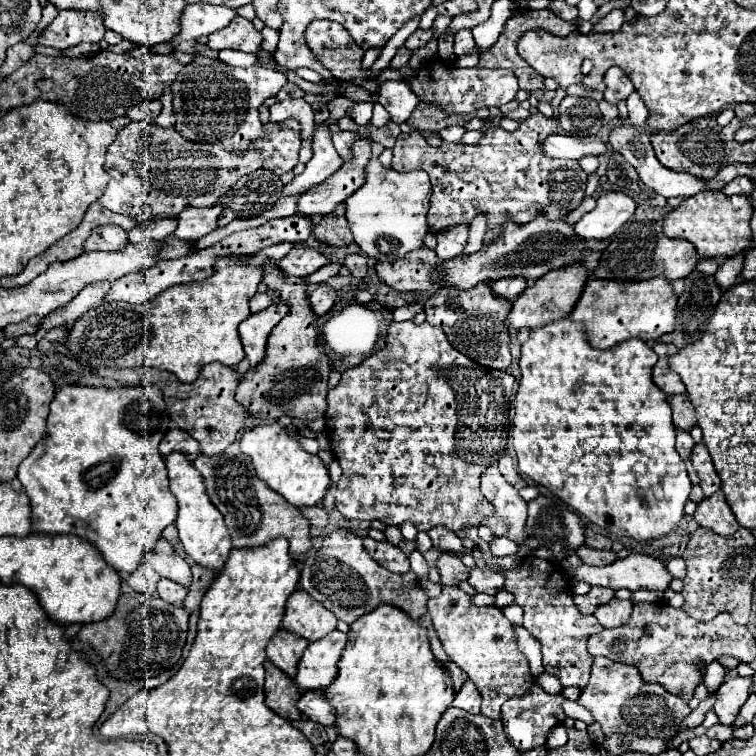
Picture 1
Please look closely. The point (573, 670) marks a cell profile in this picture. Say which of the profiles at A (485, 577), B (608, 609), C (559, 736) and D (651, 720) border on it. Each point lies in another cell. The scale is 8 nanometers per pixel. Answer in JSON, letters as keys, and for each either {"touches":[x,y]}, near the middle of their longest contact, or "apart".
{"A":{"touches":[504,579]},"B":{"touches":[599,621]},"C":"apart","D":{"touches":[589,674]}}

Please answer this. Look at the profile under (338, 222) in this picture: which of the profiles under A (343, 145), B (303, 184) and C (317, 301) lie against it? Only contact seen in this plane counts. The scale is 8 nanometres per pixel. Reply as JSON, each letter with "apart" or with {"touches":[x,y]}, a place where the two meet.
{"A":"apart","B":"apart","C":"apart"}

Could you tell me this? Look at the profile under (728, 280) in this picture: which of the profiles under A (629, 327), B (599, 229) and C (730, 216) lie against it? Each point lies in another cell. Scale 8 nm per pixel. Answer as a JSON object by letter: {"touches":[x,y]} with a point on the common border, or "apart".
{"A":"apart","B":"apart","C":{"touches":[732,256]}}

